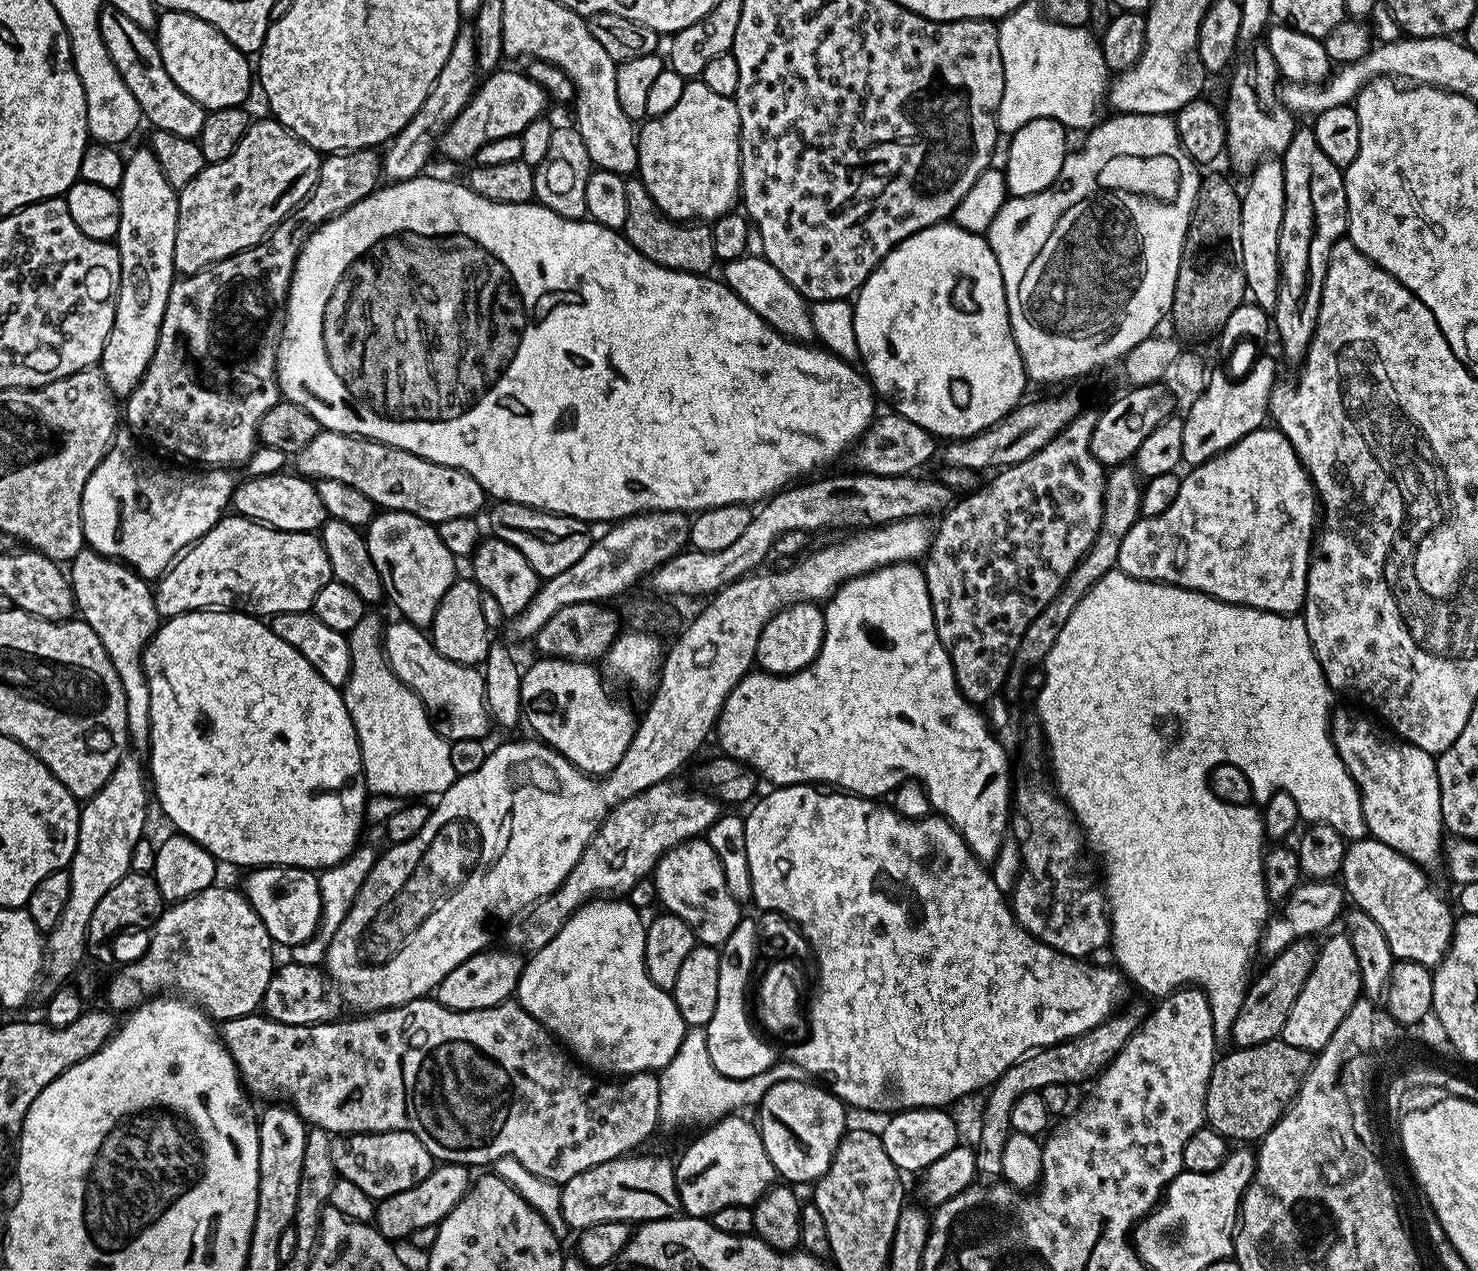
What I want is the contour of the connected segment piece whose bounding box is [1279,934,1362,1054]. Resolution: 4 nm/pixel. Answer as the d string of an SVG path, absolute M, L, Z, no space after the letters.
M1347 935L1331 936L1325 944L1319 945L1314 970L1310 970L1310 978L1306 978L1306 986L1302 986L1302 994L1298 994L1298 1002L1294 1002L1290 1018L1286 1018L1286 1026L1279 1035L1279 1039L1290 1046L1298 1046L1313 1054L1330 1042L1330 1034L1338 1030L1338 1022L1350 1014L1350 1008L1362 996L1358 958L1354 958Z

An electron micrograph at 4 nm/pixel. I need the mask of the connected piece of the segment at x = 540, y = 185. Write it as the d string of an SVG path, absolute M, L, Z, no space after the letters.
M575 126L568 128L553 127L550 134L550 150L546 150L546 158L534 168L534 200L543 208L554 210L567 220L582 220L588 216L586 210L586 182L594 170L590 154L586 150L586 142L582 142L582 134Z

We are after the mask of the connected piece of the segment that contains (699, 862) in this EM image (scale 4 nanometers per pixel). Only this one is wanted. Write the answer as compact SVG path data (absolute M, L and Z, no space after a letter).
M697 838L687 840L684 844L674 846L666 855L656 863L654 869L654 881L656 880L656 892L660 895L660 900L665 904L667 911L673 916L682 918L692 927L696 933L696 939L702 944L721 946L734 934L736 927L740 925L742 919L742 906L726 890L726 874L722 874L722 862L718 862L718 854L714 854L714 849L708 845L707 839Z

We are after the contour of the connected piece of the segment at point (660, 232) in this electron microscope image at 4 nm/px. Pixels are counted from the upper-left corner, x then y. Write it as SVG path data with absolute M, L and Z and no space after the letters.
M638 178L625 179L626 186L626 222L622 234L650 262L666 266L675 272L692 272L696 276L711 273L712 264L717 263L714 254L712 229L704 222L681 222L671 220L657 208L654 198Z

